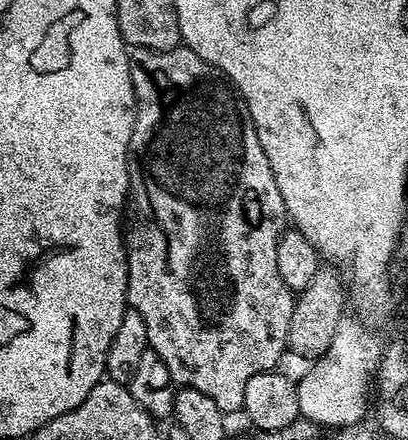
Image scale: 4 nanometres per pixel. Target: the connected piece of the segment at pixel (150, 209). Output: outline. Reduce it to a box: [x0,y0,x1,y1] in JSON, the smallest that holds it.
[123,48,295,416]

